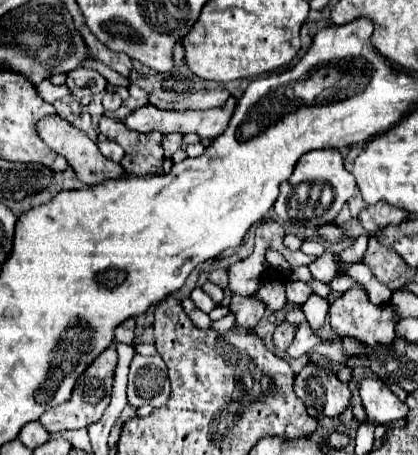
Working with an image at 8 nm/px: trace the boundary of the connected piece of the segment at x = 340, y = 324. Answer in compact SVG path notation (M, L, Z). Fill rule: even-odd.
M348 289L344 291L332 305L330 305L330 323L332 329L340 335L340 337L356 337L362 343L366 343L368 347L390 347L394 335L396 335L396 323L398 323L398 315L394 305L382 303L382 305L374 305L368 295L360 289Z

